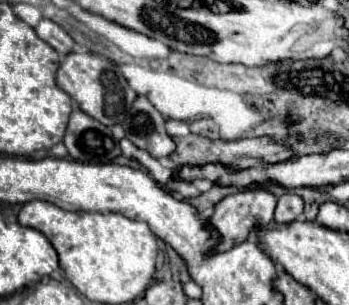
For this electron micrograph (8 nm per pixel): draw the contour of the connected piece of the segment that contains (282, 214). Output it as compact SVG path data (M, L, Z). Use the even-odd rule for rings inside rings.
M288 192L278 198L276 210L274 210L274 222L276 224L290 224L302 216L302 210L304 210L302 198Z

